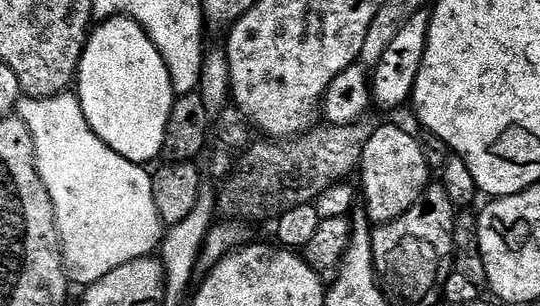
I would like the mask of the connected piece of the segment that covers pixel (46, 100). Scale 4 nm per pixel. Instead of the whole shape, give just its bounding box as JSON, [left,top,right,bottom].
[16,92,163,287]

